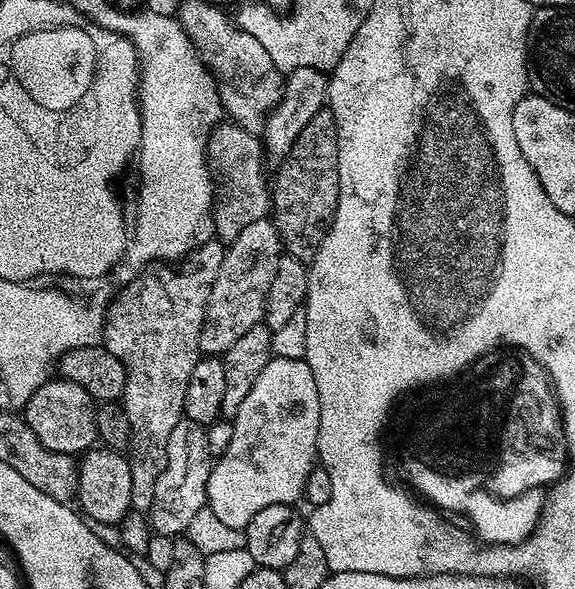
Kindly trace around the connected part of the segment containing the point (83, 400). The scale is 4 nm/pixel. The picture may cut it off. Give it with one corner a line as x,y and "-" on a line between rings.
61,376
32,392
32,400
28,400
24,408
24,417
28,428
36,432
36,440
40,440
40,444
52,452
81,456
98,442
94,399
88,392
84,392
84,388
80,388
80,384
72,384

